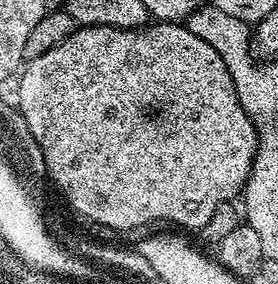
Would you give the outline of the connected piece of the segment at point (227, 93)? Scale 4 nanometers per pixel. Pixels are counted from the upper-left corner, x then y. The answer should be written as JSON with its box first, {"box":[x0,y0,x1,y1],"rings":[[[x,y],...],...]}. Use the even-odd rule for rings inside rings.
{"box":[16,21,258,231],"rings":[[[159,21],[149,23],[143,29],[119,29],[118,27],[102,27],[101,25],[82,25],[75,29],[58,47],[50,47],[38,59],[27,62],[19,74],[20,90],[16,97],[18,110],[24,117],[26,125],[30,129],[38,147],[42,151],[47,169],[47,176],[51,184],[58,189],[64,186],[60,197],[68,205],[75,203],[78,209],[84,210],[87,217],[92,217],[97,227],[104,225],[108,229],[130,229],[130,221],[126,218],[126,203],[138,201],[138,207],[142,207],[142,224],[155,225],[158,220],[166,220],[173,226],[181,225],[184,229],[200,231],[210,223],[214,210],[224,201],[235,202],[243,194],[244,184],[248,182],[248,176],[252,170],[252,164],[256,158],[258,138],[256,128],[246,115],[246,111],[240,108],[240,100],[234,87],[234,79],[227,70],[222,56],[211,49],[209,43],[198,39],[193,31],[190,31],[184,23],[177,24],[174,21]],[[168,56],[164,65],[159,57]]]}

